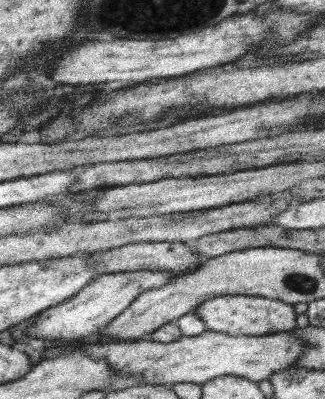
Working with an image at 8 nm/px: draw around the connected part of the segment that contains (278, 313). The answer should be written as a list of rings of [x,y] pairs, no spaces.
[[[221,295],[207,299],[199,304],[193,312],[208,330],[227,333],[228,335],[260,335],[291,331],[297,327],[295,307],[279,299],[255,295]]]

